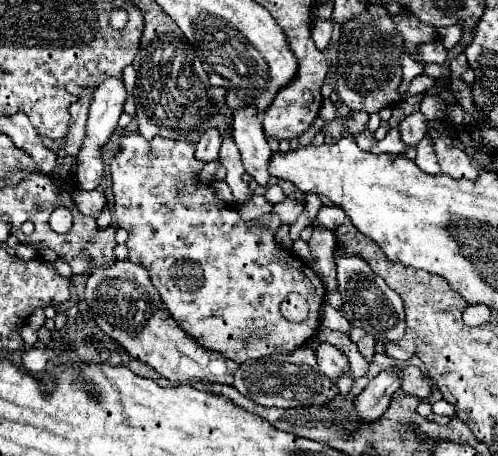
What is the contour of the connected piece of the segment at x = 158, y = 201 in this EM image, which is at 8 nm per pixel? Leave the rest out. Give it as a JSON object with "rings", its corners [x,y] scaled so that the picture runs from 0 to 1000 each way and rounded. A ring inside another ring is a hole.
{"rings":[[[277,289],[269,294],[253,294],[241,303],[241,329],[233,333],[233,342],[221,355],[221,390],[225,390],[225,421],[229,421],[229,474],[233,474],[233,491],[241,500],[257,504],[257,570],[293,588],[301,596],[301,614],[305,623],[317,632],[325,662],[333,667],[337,684],[349,693],[349,702],[361,711],[361,719],[369,728],[378,728],[378,737],[390,737],[398,746],[398,754],[406,763],[442,772],[446,781],[470,789],[474,798],[486,798],[498,785],[526,785],[526,781],[542,781],[546,772],[590,772],[594,763],[610,759],[614,750],[631,746],[639,737],[639,719],[643,719],[643,671],[655,654],[655,632],[647,623],[647,614],[639,610],[639,601],[614,579],[606,575],[590,553],[586,561],[574,548],[562,548],[562,539],[550,526],[550,513],[562,496],[562,478],[554,469],[530,469],[526,496],[518,500],[514,491],[498,491],[482,478],[482,469],[474,465],[474,456],[458,452],[454,443],[446,443],[442,434],[430,430],[426,412],[414,404],[398,404],[394,399],[394,382],[410,368],[410,355],[402,360],[402,351],[390,346],[390,316],[382,311],[357,311],[357,307],[329,307],[329,303],[309,303],[309,307],[289,307]],[[582,640],[598,640],[606,645],[618,667],[622,667],[622,689],[610,706],[578,706],[566,689],[562,689],[562,662],[582,645]]]}

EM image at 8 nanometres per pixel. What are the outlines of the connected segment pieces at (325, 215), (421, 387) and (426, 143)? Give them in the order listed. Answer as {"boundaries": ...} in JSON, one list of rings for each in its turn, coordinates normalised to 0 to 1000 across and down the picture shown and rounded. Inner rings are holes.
{"boundaries":[[[[651,452],[643,465],[639,465],[639,482],[647,487],[647,496],[655,496],[659,504],[675,504],[687,487],[691,487],[695,469],[687,456],[679,452]]],[[[811,803],[807,807],[807,855],[823,868],[855,877],[867,864],[863,829],[851,820],[851,811],[835,803]]],[[[847,303],[843,316],[839,316],[839,342],[835,342],[831,355],[855,382],[876,384],[884,379],[884,364],[880,364],[880,351],[876,351],[876,338],[871,338],[867,325],[871,325],[867,311],[859,303]]]]}

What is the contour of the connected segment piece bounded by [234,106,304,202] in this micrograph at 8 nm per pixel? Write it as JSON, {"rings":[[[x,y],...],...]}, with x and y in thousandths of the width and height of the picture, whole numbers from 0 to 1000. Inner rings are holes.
{"rings":[[[494,232],[470,250],[470,311],[486,338],[486,360],[494,377],[526,408],[558,404],[574,434],[610,443],[610,425],[594,417],[586,404],[570,395],[554,395],[538,382],[538,351],[546,346],[546,329],[538,320],[538,307],[530,298],[526,272],[514,254],[510,232]]]}

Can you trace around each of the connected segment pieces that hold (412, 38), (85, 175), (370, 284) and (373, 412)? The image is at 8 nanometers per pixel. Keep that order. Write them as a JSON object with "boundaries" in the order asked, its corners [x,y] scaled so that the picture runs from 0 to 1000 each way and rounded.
{"boundaries":[[[[783,31],[791,39],[791,48],[799,53],[799,70],[811,79],[811,96],[815,96],[815,114],[835,118],[835,101],[847,92],[867,92],[876,88],[876,61],[847,53],[831,31]]],[[[221,171],[209,184],[201,184],[189,202],[181,246],[177,246],[177,268],[173,268],[173,303],[157,338],[157,368],[153,368],[153,404],[161,417],[189,417],[209,382],[209,351],[205,351],[205,329],[221,298],[233,285],[233,272],[245,250],[245,232],[253,219],[253,193],[237,171]]],[[[687,539],[671,553],[675,596],[679,596],[679,640],[687,649],[687,689],[695,689],[699,706],[715,719],[727,719],[735,732],[747,732],[755,746],[791,750],[811,737],[815,702],[811,702],[811,662],[799,640],[775,627],[775,618],[747,596],[731,566],[715,557],[695,557]]],[[[799,807],[767,811],[739,851],[715,868],[715,904],[735,921],[755,921],[783,886],[787,868],[803,855],[803,829],[795,825]]]]}

